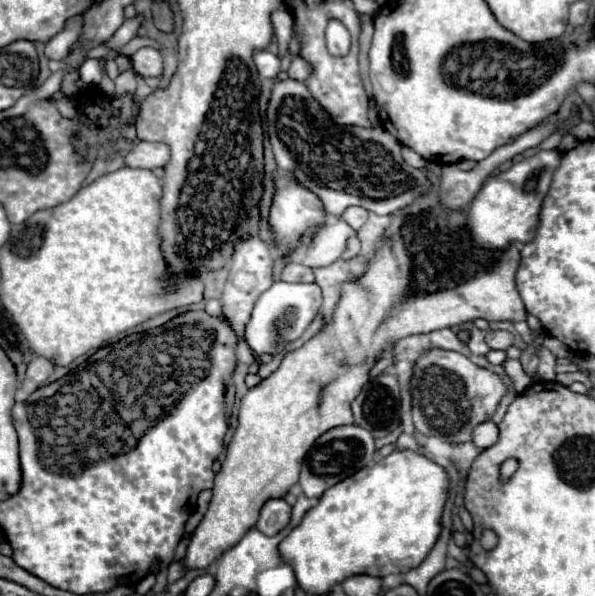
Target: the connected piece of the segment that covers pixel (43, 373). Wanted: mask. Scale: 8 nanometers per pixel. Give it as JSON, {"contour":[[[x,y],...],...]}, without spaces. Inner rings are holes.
{"contour":[[[34,357],[28,365],[28,371],[26,371],[26,379],[22,383],[22,389],[26,393],[32,393],[36,391],[38,387],[42,387],[46,383],[46,379],[52,375],[52,371],[56,369],[56,365],[52,361],[46,361],[46,357]]]}

